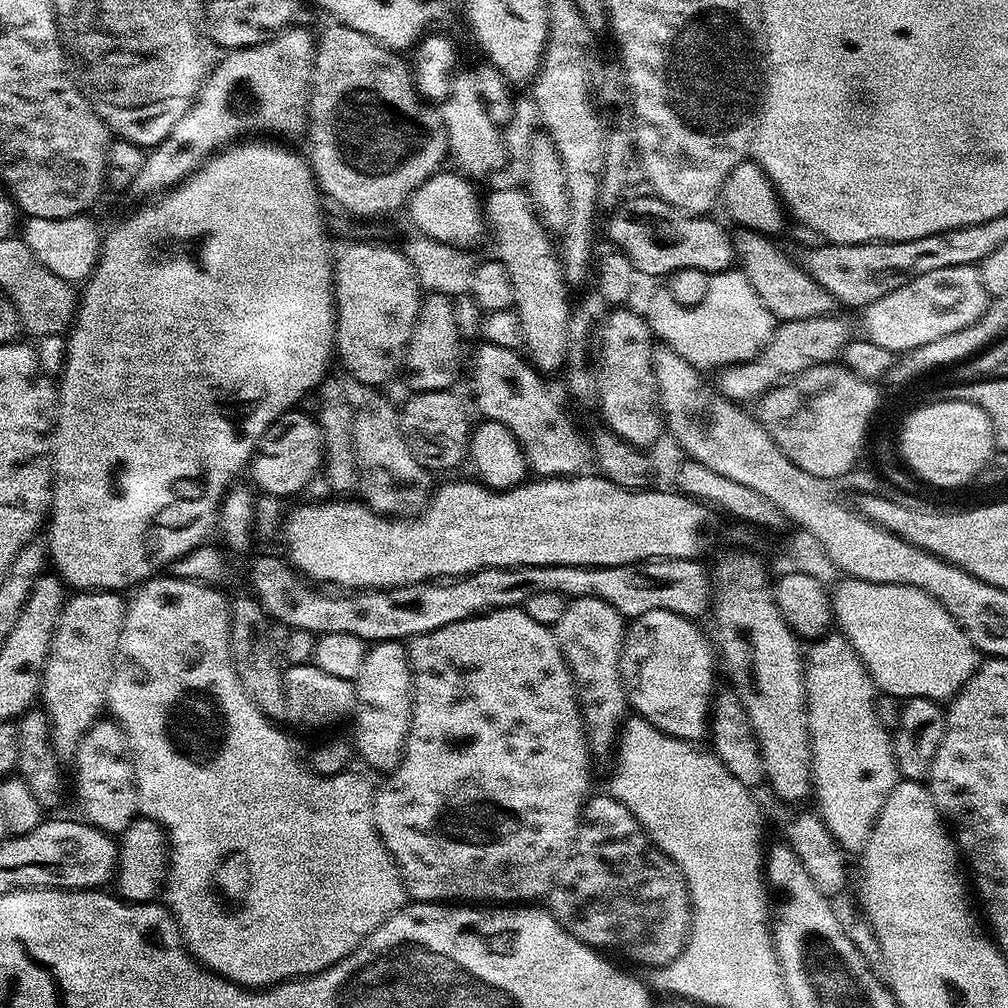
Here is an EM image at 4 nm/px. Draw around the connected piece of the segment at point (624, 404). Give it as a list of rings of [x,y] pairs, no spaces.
[[[620,306],[609,311],[602,321],[600,330],[600,394],[598,405],[604,415],[607,431],[618,434],[628,444],[645,450],[651,449],[651,444],[662,436],[662,417],[656,395],[654,370],[652,369],[652,350],[654,347],[654,333],[648,327],[647,319],[636,312],[631,312],[631,307]]]

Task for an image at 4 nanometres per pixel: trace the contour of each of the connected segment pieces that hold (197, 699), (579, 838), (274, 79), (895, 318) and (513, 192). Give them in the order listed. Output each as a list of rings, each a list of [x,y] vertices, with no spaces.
[[[160,574],[151,580],[145,580],[143,584],[135,589],[133,600],[129,599],[124,613],[124,625],[120,641],[116,647],[116,665],[112,668],[112,677],[108,687],[108,698],[106,701],[107,711],[111,719],[119,724],[120,728],[128,736],[128,746],[132,754],[132,765],[136,771],[136,803],[140,816],[148,816],[154,822],[158,822],[164,827],[168,834],[168,847],[170,849],[170,863],[168,865],[168,879],[166,881],[166,907],[172,913],[176,924],[180,928],[180,934],[184,937],[184,943],[188,946],[188,951],[199,964],[203,964],[210,972],[215,972],[217,976],[225,976],[230,982],[241,984],[243,988],[259,990],[270,988],[274,984],[283,984],[285,980],[294,980],[305,976],[314,976],[318,972],[325,972],[330,966],[334,966],[342,958],[346,958],[350,953],[355,952],[356,947],[374,931],[386,918],[390,918],[406,903],[406,893],[404,883],[400,877],[400,868],[394,862],[394,858],[386,850],[382,838],[376,829],[374,822],[374,784],[371,784],[364,776],[359,776],[353,770],[339,772],[336,776],[318,776],[315,772],[304,768],[296,761],[296,756],[292,753],[292,744],[279,732],[277,725],[258,710],[258,706],[246,694],[242,682],[236,673],[236,667],[232,665],[232,647],[228,641],[228,613],[230,611],[229,601],[224,600],[223,591],[210,588],[206,584],[195,584],[192,580],[179,580],[171,574]]]
[[[610,794],[603,795],[593,795],[585,803],[572,849],[550,886],[546,907],[552,917],[583,944],[609,953],[617,952],[648,968],[663,969],[682,954],[692,926],[692,903],[684,875],[673,860],[652,843],[638,818],[634,818],[622,802]]]
[[[293,26],[284,29],[271,40],[265,40],[263,44],[225,51],[221,55],[224,57],[213,68],[211,65],[205,75],[200,92],[192,101],[192,107],[186,110],[186,114],[182,114],[182,118],[178,118],[178,122],[174,122],[174,130],[166,134],[164,141],[145,155],[142,170],[132,183],[131,195],[155,198],[169,188],[175,188],[217,152],[241,138],[253,134],[263,134],[268,138],[303,137],[308,127],[308,97],[312,91],[312,63],[316,57],[317,43],[317,37],[312,37],[304,26]]]
[[[946,266],[946,270],[930,270],[930,274],[922,274],[890,290],[890,294],[863,309],[863,335],[874,346],[903,354],[970,326],[982,318],[989,301],[979,267]]]
[[[496,188],[482,204],[482,216],[486,228],[492,231],[492,240],[496,243],[495,259],[501,260],[506,266],[506,274],[510,274],[510,286],[514,286],[514,309],[521,320],[521,330],[524,335],[523,351],[533,368],[541,374],[559,373],[564,367],[564,355],[568,345],[568,295],[570,289],[564,281],[560,269],[560,257],[554,247],[553,237],[547,228],[540,223],[527,195],[516,188]]]

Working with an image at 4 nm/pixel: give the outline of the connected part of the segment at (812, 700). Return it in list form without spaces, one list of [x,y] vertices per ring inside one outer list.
[[[825,634],[807,649],[804,693],[808,696],[808,729],[812,739],[815,807],[845,853],[863,853],[874,822],[898,783],[889,729],[878,722],[874,702],[878,689],[843,634]]]

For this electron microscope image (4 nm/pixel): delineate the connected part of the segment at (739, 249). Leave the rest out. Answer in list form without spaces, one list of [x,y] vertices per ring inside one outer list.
[[[737,227],[731,233],[735,263],[739,271],[754,286],[754,294],[762,298],[762,306],[770,310],[770,314],[778,322],[794,318],[814,318],[827,316],[837,311],[836,300],[806,270],[802,270],[791,255],[787,256],[775,243],[773,237],[765,236],[749,228]]]

